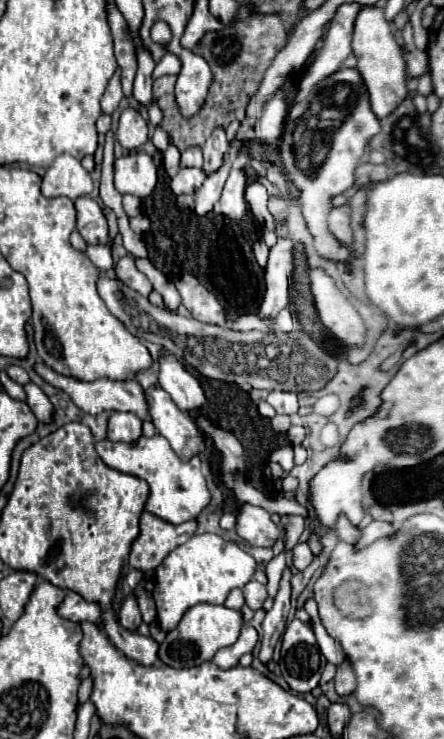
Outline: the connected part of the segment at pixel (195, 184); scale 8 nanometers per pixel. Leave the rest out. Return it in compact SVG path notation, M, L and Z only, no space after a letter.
M179 169L171 181L171 189L175 195L195 195L195 191L205 181L203 169Z

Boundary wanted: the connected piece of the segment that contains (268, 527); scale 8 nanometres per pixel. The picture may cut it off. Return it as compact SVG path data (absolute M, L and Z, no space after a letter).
M243 505L237 517L237 535L253 547L273 547L279 539L279 527L265 509Z

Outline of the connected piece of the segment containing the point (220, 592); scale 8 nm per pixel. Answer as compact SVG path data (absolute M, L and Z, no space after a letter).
M203 533L193 535L187 543L179 545L157 569L153 599L157 603L157 619L163 631L177 627L185 611L199 603L221 605L229 591L243 587L255 573L255 559L237 547L237 543L223 541L219 535Z

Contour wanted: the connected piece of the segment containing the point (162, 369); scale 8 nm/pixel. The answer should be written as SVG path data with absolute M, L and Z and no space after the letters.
M169 351L159 353L159 385L171 393L179 409L199 409L205 403L199 381Z

